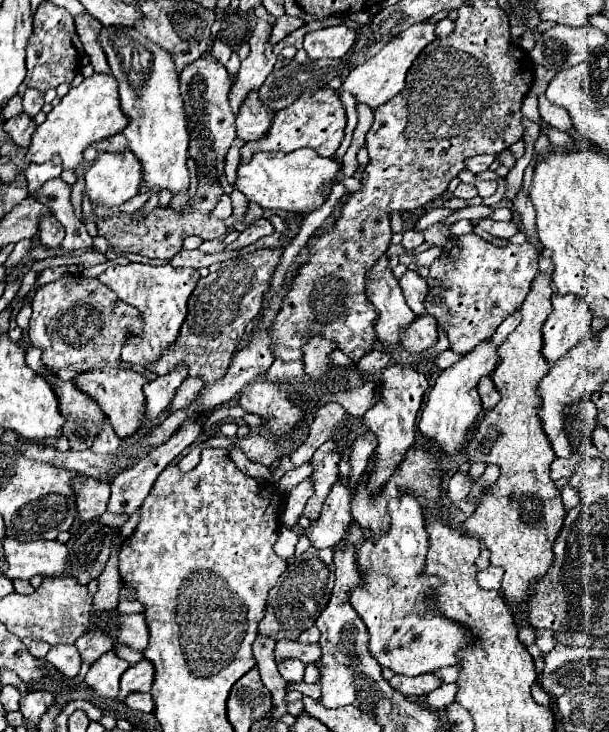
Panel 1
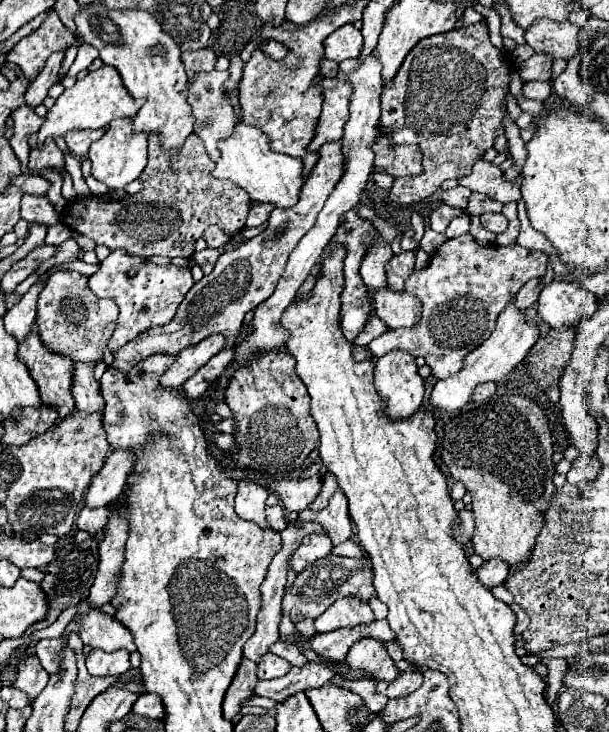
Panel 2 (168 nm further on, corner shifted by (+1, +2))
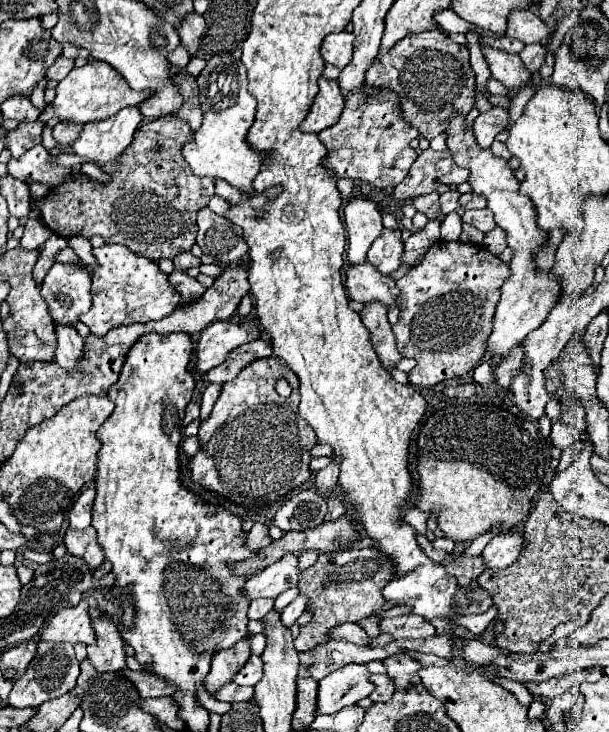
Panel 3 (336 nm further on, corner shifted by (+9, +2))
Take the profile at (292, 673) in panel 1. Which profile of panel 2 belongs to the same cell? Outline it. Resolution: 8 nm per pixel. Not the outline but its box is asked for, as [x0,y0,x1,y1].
[258,653,292,679]

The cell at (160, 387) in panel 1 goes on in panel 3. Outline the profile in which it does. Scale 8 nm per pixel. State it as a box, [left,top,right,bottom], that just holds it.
[196,321,260,373]

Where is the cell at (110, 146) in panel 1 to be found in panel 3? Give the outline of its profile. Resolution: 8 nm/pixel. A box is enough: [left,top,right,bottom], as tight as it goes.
[52,123,82,145]

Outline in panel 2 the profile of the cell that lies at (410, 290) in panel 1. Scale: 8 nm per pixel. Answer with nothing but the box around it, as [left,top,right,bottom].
[386,251,414,289]

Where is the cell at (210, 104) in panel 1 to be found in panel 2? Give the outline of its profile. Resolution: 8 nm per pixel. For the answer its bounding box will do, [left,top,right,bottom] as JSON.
[182,47,216,81]

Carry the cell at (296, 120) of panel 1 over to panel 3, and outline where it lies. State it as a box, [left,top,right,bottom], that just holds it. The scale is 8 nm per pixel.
[304,77,344,133]

